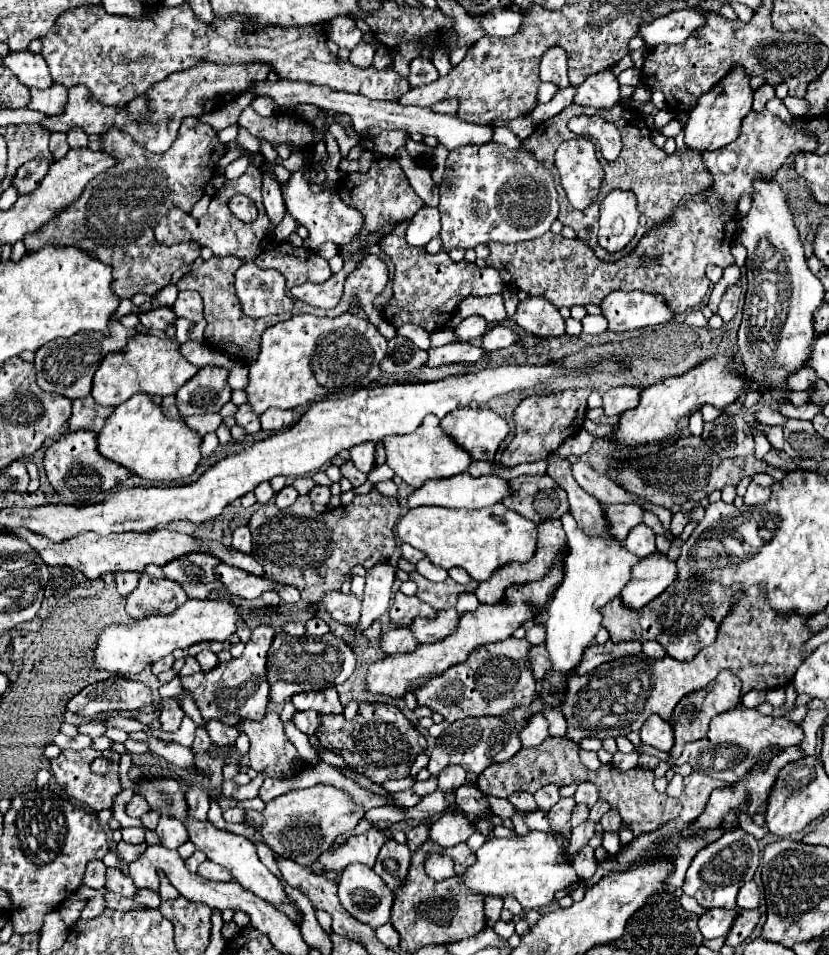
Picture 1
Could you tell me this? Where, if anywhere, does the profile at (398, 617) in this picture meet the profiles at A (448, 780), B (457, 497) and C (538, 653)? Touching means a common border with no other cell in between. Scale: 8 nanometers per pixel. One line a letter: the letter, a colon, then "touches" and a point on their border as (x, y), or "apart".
A: apart
B: apart
C: apart

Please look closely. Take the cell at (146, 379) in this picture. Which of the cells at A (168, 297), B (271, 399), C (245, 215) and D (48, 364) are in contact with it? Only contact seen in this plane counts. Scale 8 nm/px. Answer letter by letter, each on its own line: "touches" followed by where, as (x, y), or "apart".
A: apart
B: apart
C: apart
D: touches (104, 356)

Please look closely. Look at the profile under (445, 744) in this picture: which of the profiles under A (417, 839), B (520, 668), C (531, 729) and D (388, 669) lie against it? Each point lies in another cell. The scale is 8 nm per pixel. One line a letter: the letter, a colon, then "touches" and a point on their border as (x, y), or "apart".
A: apart
B: touches (497, 716)
C: touches (522, 724)
D: apart

